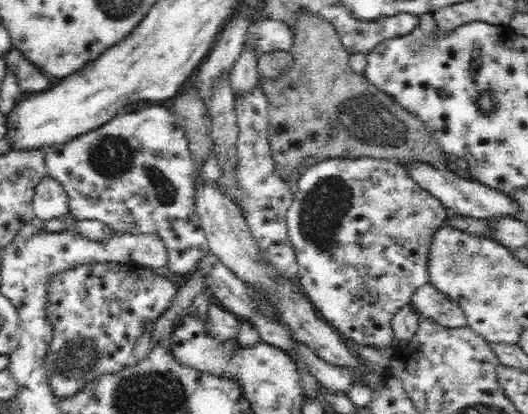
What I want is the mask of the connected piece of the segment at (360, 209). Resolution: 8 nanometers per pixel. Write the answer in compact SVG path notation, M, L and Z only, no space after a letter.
M373 157L359 158L332 158L319 161L300 175L297 192L294 192L291 206L287 210L285 222L288 237L294 246L296 262L298 263L298 278L302 292L309 297L309 301L321 312L323 318L339 333L361 345L371 349L386 350L392 347L394 331L391 320L399 310L411 304L413 294L424 285L428 284L427 252L431 248L431 240L437 230L446 224L447 213L438 197L433 196L428 190L421 188L408 169L401 163L391 159L376 159Z

